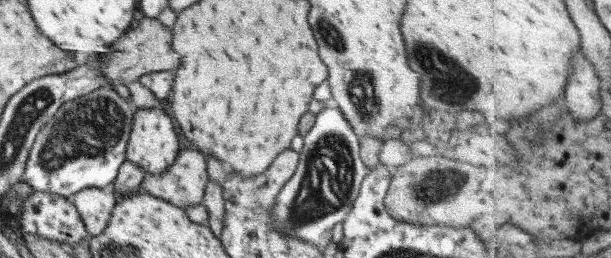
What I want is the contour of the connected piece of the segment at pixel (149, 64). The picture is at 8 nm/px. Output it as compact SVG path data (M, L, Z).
M138 17L125 36L119 37L111 45L113 51L103 54L100 62L94 65L113 86L119 83L126 86L128 82L138 81L139 77L149 72L177 69L177 52L171 48L171 37L169 28L163 27L157 18Z

